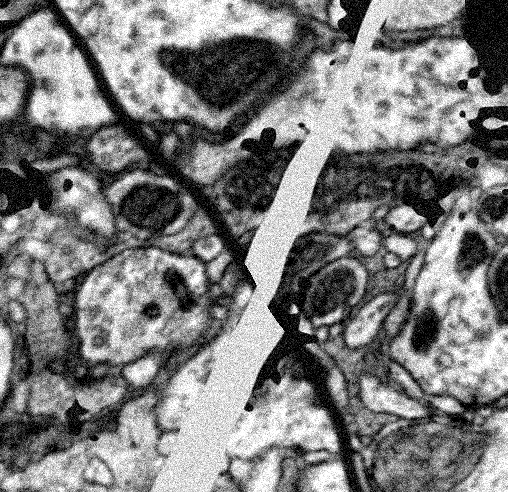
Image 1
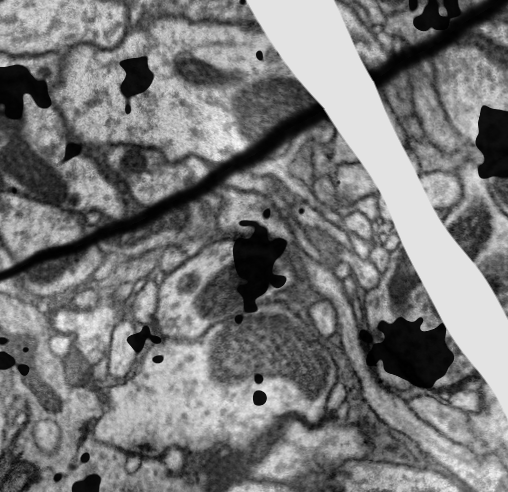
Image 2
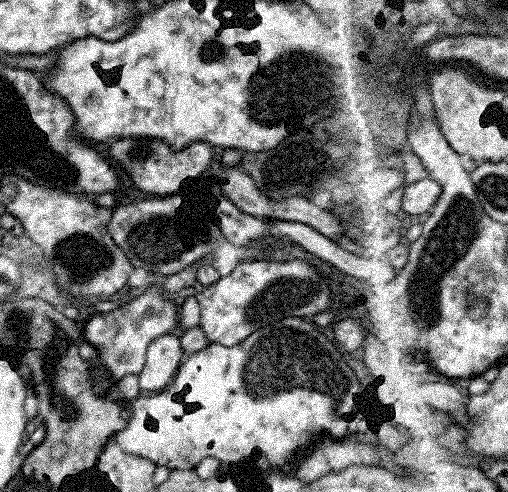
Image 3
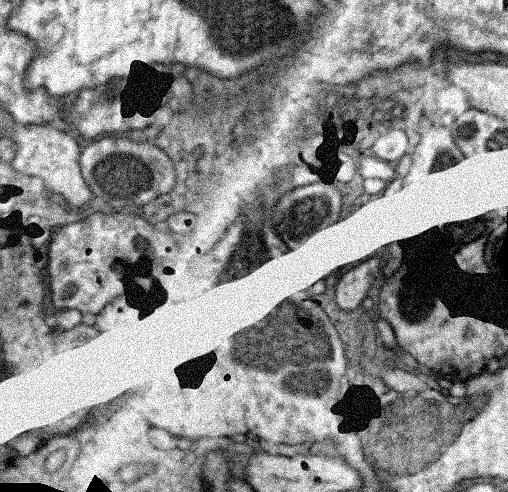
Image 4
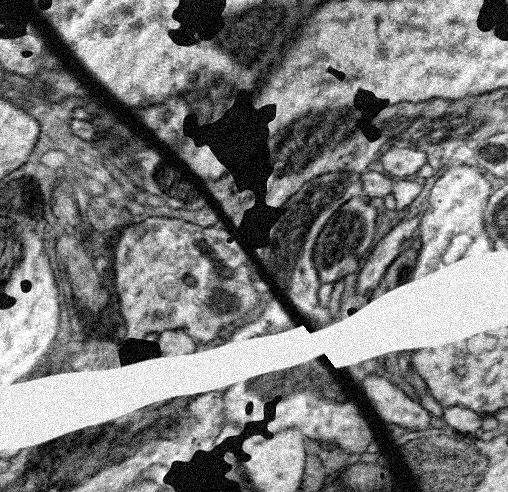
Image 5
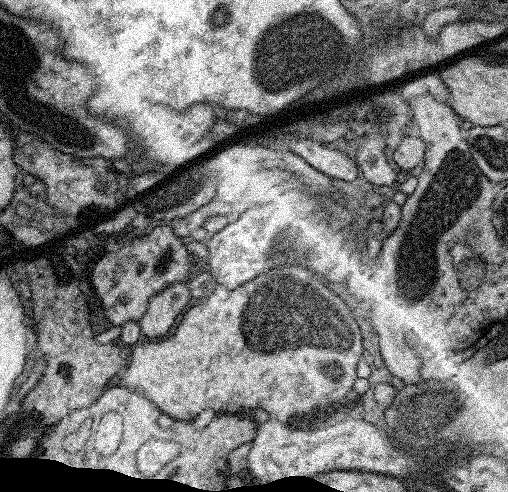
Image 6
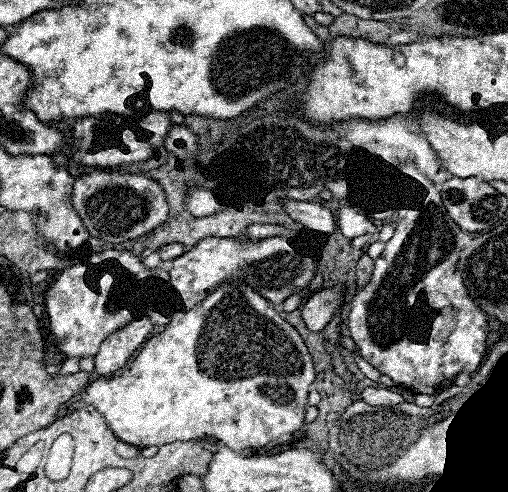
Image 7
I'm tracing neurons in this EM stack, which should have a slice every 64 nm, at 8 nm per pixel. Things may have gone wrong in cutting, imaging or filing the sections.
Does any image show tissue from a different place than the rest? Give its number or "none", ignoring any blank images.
none

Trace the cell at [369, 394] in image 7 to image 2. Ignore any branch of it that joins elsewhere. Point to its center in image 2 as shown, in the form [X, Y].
[450, 422]

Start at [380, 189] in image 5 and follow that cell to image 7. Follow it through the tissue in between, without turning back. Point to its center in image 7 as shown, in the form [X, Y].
[316, 217]

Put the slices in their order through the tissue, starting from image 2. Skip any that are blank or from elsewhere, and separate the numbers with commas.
2, 3, 6, 7, 4, 1, 5

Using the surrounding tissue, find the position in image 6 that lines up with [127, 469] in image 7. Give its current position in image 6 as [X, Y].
[176, 443]

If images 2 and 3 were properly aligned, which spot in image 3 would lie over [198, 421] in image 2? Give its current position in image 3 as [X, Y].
[233, 428]

